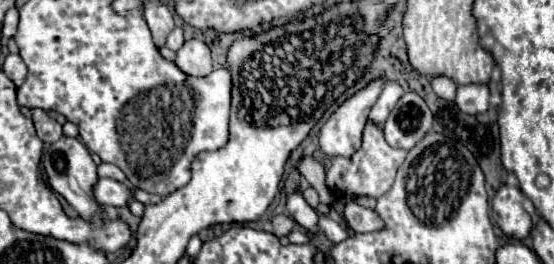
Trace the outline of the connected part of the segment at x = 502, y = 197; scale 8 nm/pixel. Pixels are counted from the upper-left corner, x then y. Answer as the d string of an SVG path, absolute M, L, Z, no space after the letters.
M503 184L493 198L493 210L499 218L497 224L503 230L503 234L513 240L525 240L533 226L531 216L523 208L523 200L523 192L507 184Z

